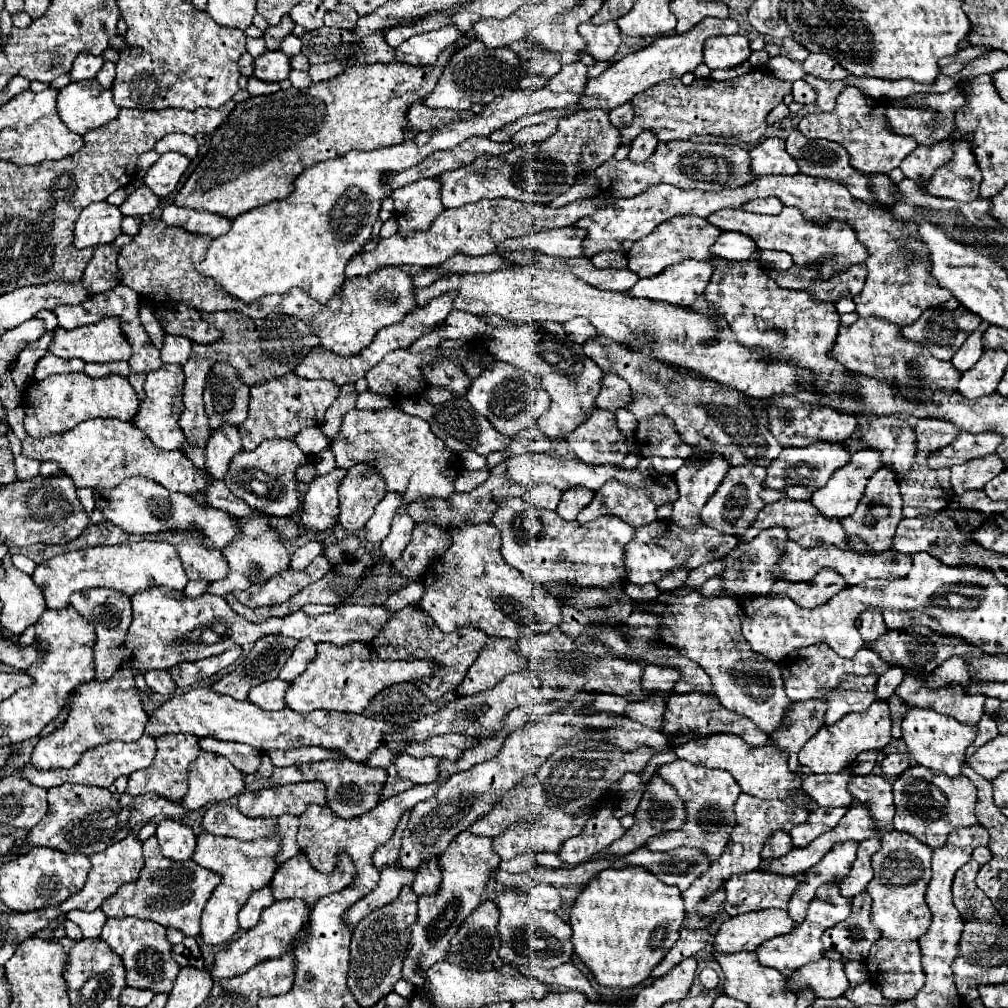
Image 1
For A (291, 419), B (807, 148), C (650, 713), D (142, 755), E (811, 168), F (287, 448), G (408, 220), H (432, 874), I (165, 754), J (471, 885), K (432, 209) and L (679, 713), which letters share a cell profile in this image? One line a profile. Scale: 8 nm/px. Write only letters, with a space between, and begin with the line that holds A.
A
B E
C
D
F
G K
H
I
J
L

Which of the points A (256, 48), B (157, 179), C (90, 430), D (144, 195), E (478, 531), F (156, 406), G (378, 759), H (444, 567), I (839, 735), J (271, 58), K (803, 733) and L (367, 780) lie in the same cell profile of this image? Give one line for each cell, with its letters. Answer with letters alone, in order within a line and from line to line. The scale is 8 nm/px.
A
B
C
D
E H
F
G
I
J
K
L

